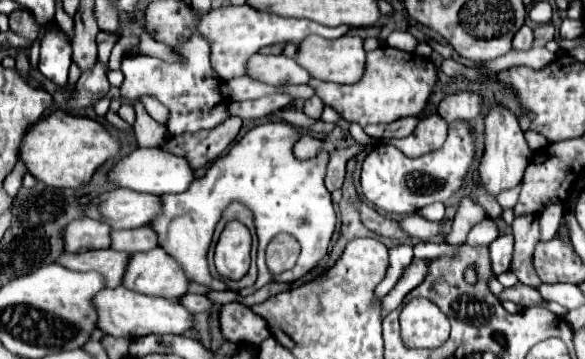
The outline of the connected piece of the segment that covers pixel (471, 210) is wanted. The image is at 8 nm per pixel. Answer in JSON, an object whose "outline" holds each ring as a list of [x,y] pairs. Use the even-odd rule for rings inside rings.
{"outline":[[[465,197],[465,199],[461,201],[461,205],[459,205],[459,211],[457,211],[457,215],[455,215],[451,233],[447,235],[447,241],[449,241],[451,245],[461,245],[461,243],[465,243],[469,229],[471,229],[475,223],[483,221],[483,219],[485,219],[485,213],[483,213],[481,205],[473,203],[469,197]]]}

